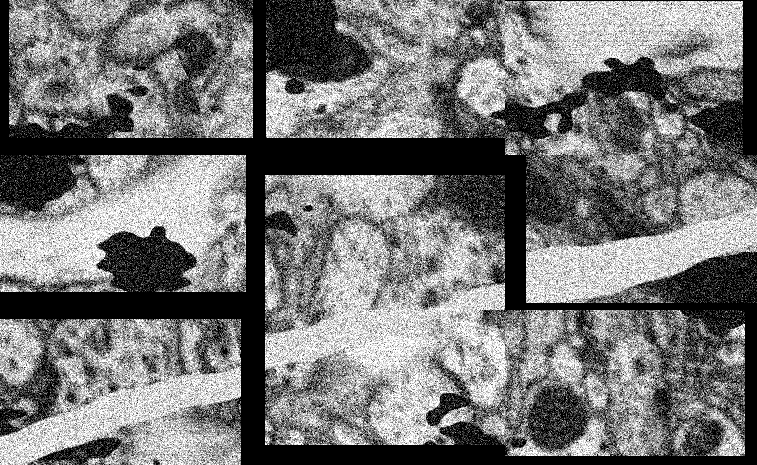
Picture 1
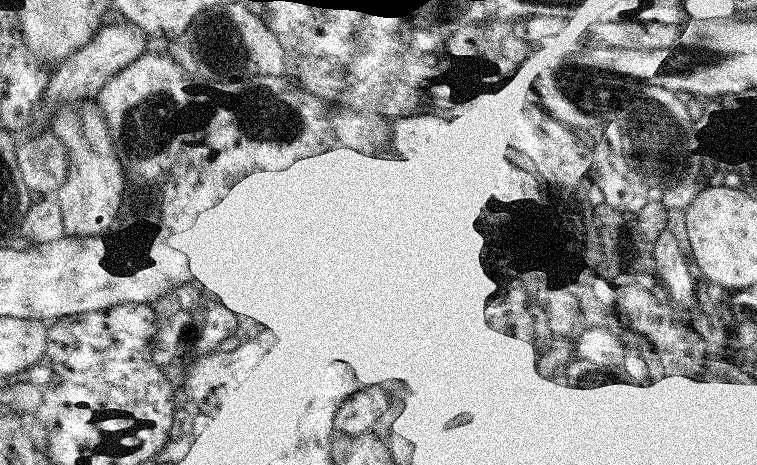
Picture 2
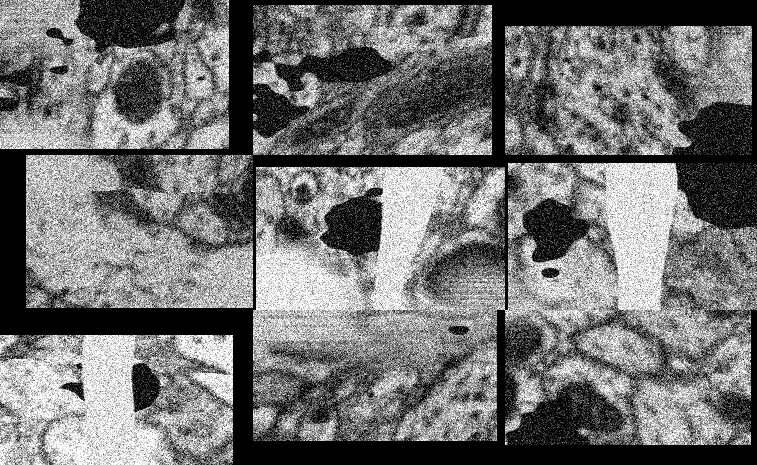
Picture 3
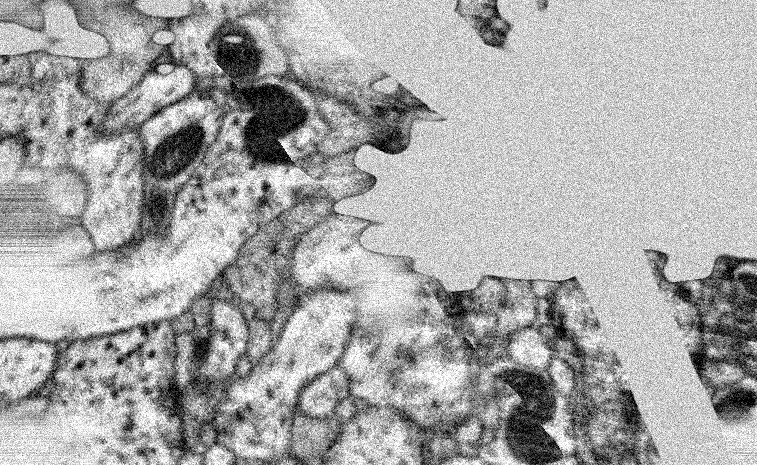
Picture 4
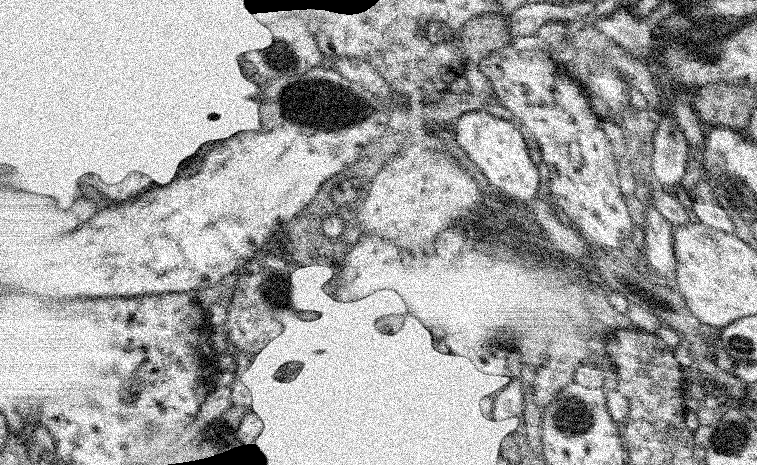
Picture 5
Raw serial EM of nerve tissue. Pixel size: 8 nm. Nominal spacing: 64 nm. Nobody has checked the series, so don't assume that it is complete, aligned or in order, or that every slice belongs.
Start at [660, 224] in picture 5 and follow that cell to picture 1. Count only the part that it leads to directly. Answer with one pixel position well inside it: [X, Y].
[661, 205]

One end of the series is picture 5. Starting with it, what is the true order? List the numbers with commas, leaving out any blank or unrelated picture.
5, 3, 1, 4, 2

